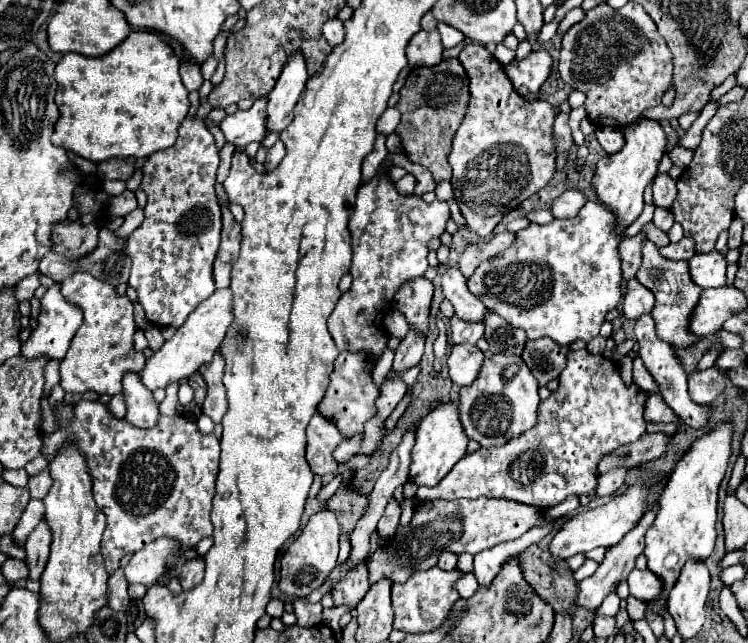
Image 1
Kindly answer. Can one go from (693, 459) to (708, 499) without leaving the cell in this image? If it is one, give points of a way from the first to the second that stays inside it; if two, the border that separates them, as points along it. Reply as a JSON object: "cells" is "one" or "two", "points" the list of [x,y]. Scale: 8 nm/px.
{"cells":"one","points":[[692,488]]}

